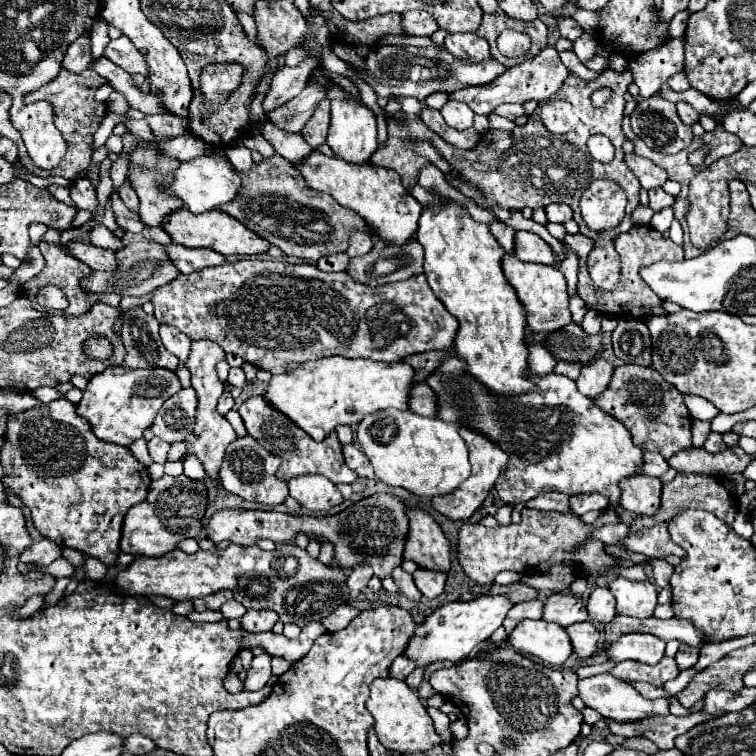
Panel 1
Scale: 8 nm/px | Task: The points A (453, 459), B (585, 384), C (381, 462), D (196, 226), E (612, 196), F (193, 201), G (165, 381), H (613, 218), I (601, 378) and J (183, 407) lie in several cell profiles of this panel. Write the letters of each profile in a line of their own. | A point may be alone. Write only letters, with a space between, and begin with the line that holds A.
A C
B I
D
E H
F
G
J

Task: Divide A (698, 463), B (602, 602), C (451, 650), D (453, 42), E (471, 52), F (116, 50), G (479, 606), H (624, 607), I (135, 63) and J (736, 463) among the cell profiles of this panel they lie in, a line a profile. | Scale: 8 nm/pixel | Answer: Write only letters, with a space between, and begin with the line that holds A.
A J
B
C G
D E
F I
H

